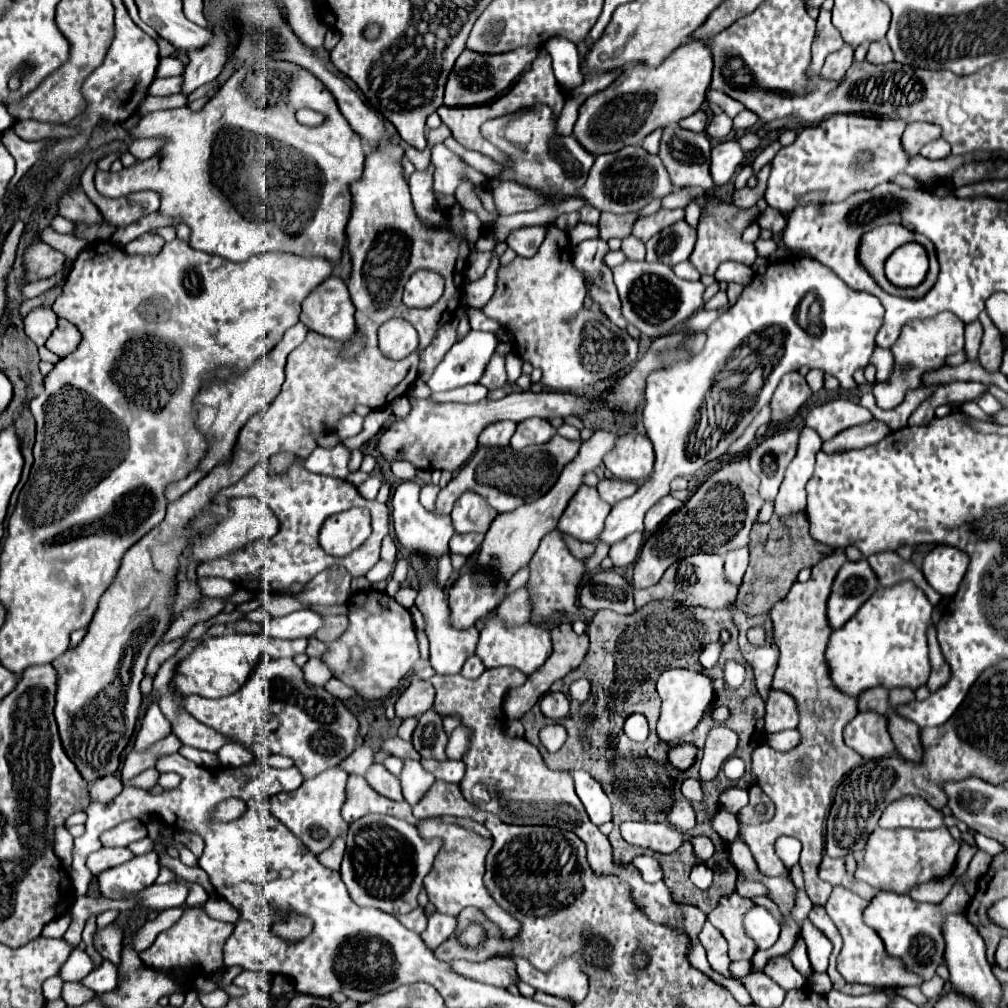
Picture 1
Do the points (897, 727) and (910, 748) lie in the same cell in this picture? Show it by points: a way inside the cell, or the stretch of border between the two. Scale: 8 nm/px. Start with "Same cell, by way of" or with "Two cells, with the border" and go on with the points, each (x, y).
Same cell, by way of (902, 738)

